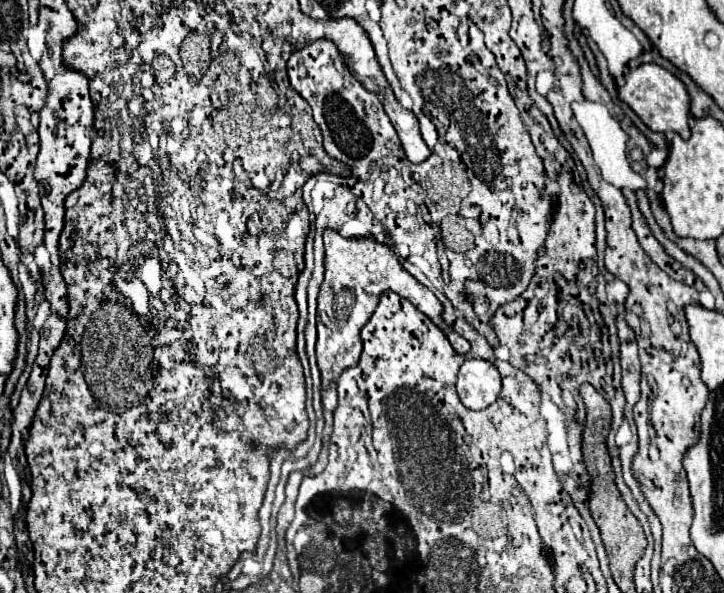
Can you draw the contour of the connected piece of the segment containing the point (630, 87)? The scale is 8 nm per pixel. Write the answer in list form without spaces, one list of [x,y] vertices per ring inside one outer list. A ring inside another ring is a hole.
[[[641,64],[639,68],[631,70],[625,76],[625,84],[619,88],[619,98],[645,122],[645,126],[649,126],[653,132],[675,132],[679,134],[683,140],[689,138],[689,108],[691,108],[691,98],[689,92],[685,88],[685,84],[673,76],[669,70],[665,70],[659,64]]]

